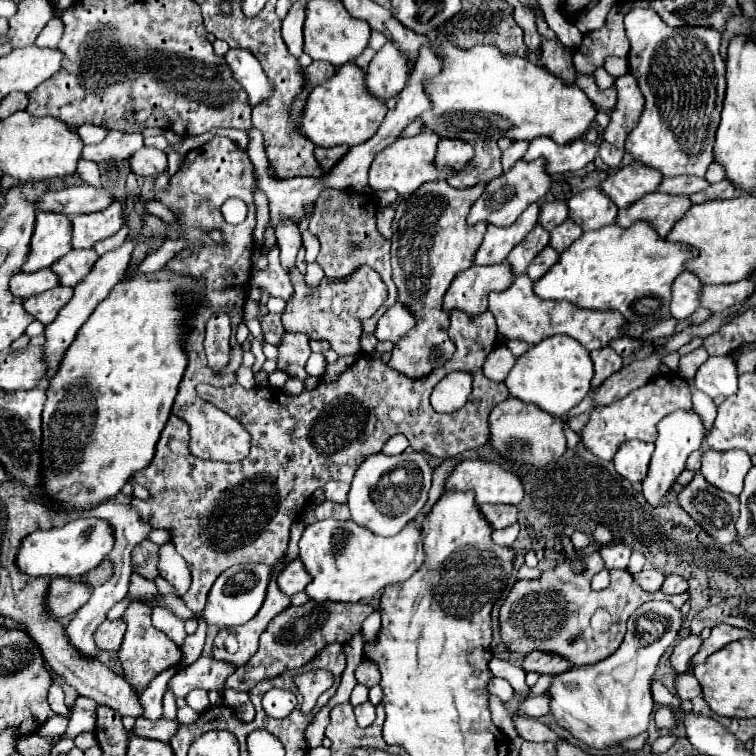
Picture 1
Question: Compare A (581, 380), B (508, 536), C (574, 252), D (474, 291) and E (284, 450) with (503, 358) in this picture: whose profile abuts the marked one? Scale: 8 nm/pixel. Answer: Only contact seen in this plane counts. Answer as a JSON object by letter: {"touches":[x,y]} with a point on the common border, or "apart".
{"A":{"touches":[510,370]},"B":"apart","C":"apart","D":"apart","E":{"touches":[483,373]}}

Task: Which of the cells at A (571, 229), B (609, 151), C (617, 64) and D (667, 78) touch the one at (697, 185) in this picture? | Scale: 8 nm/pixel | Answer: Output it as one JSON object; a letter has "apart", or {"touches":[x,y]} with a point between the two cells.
{"A":"apart","B":"apart","C":"apart","D":{"touches":[684,174]}}

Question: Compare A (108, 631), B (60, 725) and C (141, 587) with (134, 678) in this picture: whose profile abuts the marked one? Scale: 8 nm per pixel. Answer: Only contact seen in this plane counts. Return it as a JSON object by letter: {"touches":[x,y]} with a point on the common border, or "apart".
{"A":{"touches":[124,633]},"B":"apart","C":{"touches":[140,600]}}

